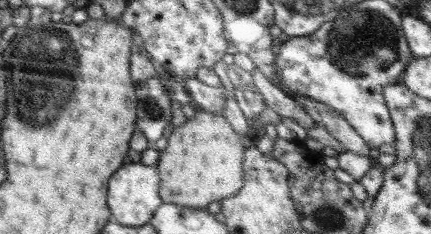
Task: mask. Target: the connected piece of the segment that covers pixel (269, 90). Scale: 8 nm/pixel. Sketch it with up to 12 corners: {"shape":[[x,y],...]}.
{"shape":[[250,76],[266,106],[310,130],[316,122],[300,104],[263,76]]}

